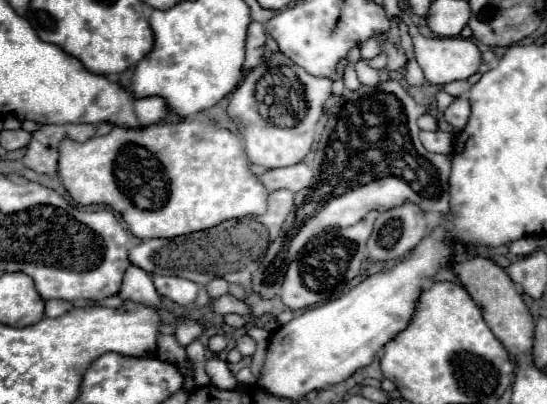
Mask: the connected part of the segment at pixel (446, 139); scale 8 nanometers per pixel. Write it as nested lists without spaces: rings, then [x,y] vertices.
[[[421,131],[421,143],[427,151],[433,153],[451,153],[453,151],[453,133],[447,131]]]

